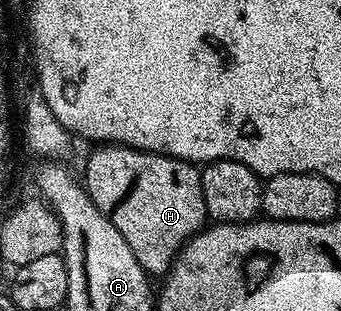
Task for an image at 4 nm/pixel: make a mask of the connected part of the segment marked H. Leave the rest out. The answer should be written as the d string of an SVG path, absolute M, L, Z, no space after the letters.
M102 144L86 158L86 178L84 185L90 198L116 224L116 232L124 236L132 256L146 269L147 275L165 276L170 273L174 258L182 250L184 243L207 225L204 188L199 167L193 162L185 162L167 154L153 154L147 150L137 150L131 146Z

